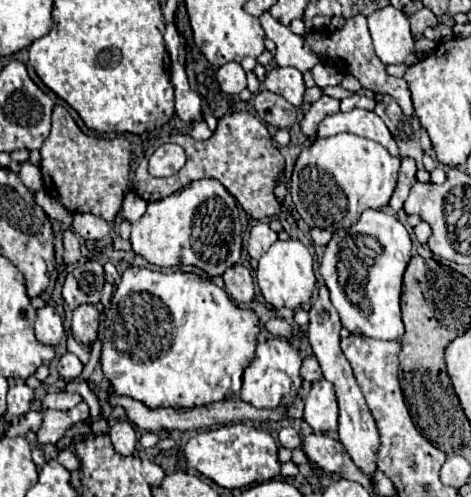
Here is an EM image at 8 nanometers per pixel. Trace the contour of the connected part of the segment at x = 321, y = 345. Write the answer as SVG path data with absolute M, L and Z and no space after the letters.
M319 287L319 297L317 301L311 305L311 311L309 311L311 319L309 319L309 331L307 331L307 337L309 337L309 343L313 347L313 353L321 365L321 371L323 371L323 377L333 383L335 387L335 395L337 395L337 401L339 401L339 441L343 443L343 447L347 449L347 453L351 455L351 459L355 461L355 465L367 473L367 475L373 475L375 469L377 469L377 451L379 451L379 433L377 433L377 427L375 427L375 419L373 415L369 413L367 409L367 403L363 399L363 393L353 377L353 371L351 371L351 365L349 361L345 359L341 347L339 347L339 331L341 331L341 321L339 321L339 313L335 311L335 307L331 305L329 301L329 291L327 287Z

